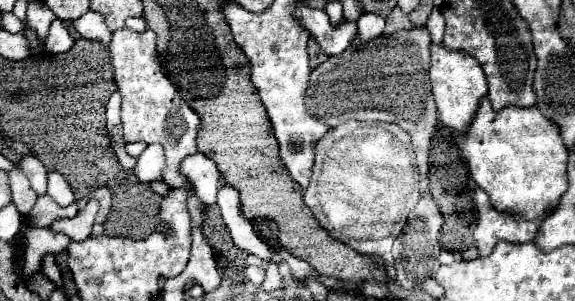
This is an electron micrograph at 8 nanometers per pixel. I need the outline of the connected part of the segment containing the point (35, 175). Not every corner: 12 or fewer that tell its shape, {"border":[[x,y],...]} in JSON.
{"border":[[22,156],[20,166],[32,188],[46,194],[48,170],[36,156]]}

